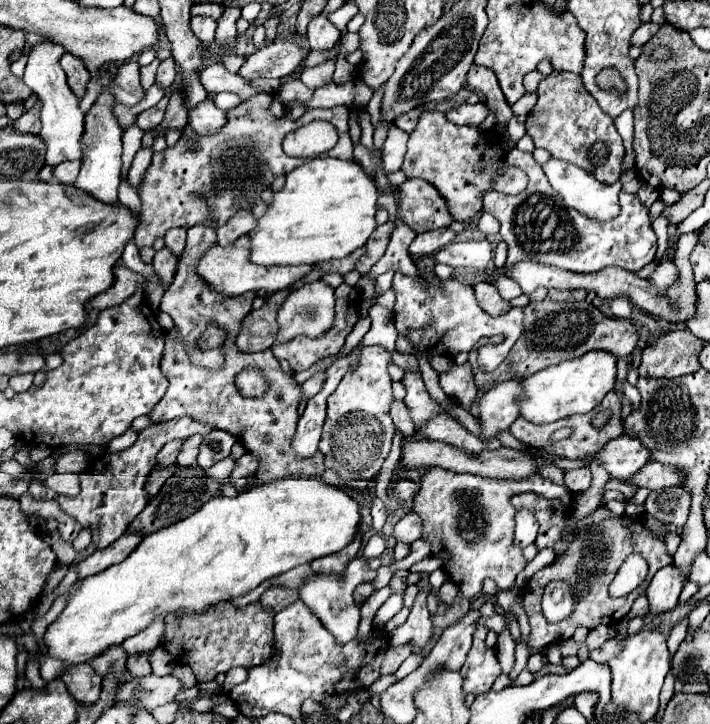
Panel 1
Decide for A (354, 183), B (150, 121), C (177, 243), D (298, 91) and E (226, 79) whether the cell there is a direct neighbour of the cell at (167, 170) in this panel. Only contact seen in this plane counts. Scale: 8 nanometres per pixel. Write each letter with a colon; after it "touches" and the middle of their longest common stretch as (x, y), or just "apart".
A: touches (340, 158)
B: apart
C: touches (173, 228)
D: touches (281, 99)
E: touches (249, 96)

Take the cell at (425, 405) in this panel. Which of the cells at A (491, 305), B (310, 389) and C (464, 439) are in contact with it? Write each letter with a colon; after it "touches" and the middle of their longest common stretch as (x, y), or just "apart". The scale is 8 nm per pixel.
A: apart
B: apart
C: touches (430, 418)

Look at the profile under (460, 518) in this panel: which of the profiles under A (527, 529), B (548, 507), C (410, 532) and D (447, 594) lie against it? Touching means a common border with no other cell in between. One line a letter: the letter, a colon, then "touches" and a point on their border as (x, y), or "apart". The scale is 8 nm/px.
A: touches (513, 533)
B: touches (537, 495)
C: touches (420, 518)
D: touches (457, 586)

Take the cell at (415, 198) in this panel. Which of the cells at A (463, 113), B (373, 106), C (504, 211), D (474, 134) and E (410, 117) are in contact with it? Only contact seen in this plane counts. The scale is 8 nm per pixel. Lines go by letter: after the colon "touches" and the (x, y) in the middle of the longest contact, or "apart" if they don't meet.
A: apart
B: apart
C: apart
D: touches (439, 193)
E: apart

